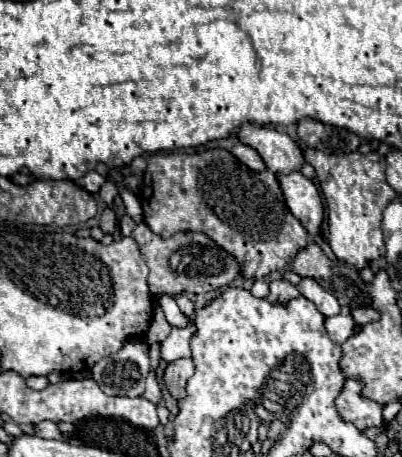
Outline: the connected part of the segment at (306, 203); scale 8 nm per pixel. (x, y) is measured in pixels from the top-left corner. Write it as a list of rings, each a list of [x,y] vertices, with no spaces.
[[[300,171],[278,175],[278,181],[292,215],[306,227],[310,235],[318,235],[324,219],[324,205],[316,185]]]

